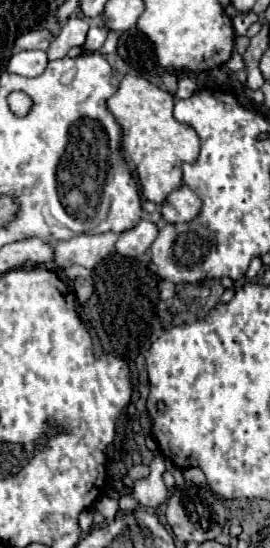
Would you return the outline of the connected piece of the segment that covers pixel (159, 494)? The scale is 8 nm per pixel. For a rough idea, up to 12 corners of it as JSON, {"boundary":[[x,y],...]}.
{"boundary":[[156,456],[150,476],[136,480],[132,498],[156,508],[168,498],[164,458]]}

